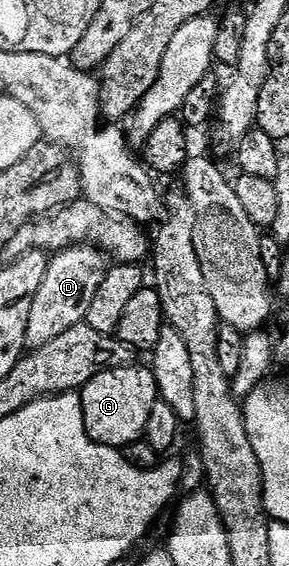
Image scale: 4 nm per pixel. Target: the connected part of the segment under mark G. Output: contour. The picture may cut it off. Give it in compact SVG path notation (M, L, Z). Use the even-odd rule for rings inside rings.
M136 367L107 368L79 389L86 430L94 442L123 450L143 437L158 393L151 367Z

